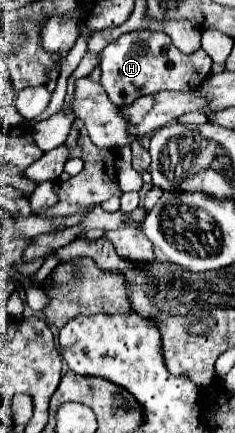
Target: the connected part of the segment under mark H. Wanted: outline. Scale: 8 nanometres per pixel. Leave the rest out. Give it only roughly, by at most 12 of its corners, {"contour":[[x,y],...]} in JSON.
{"contour":[[131,31],[101,51],[115,105],[191,91],[211,57],[163,31]]}

